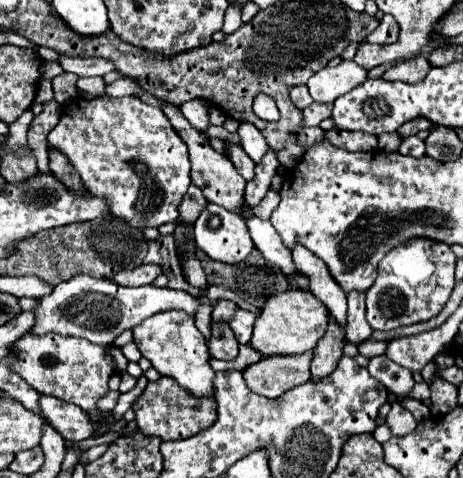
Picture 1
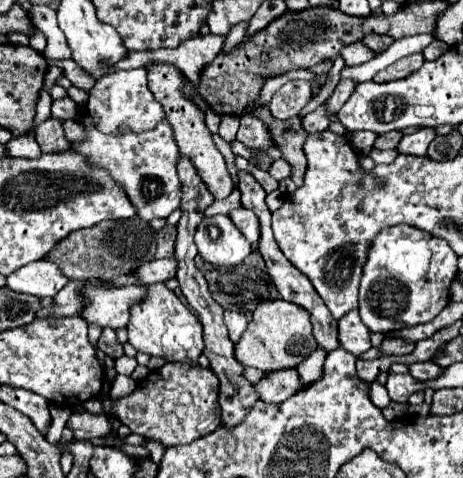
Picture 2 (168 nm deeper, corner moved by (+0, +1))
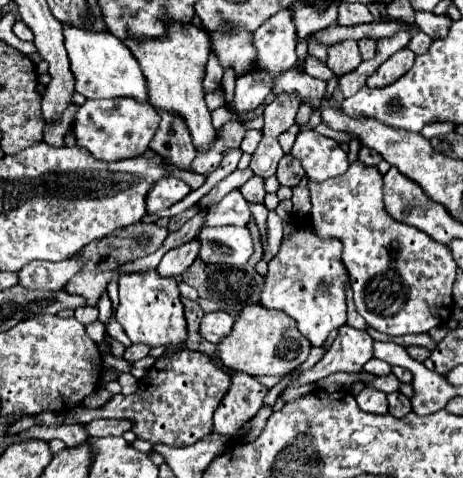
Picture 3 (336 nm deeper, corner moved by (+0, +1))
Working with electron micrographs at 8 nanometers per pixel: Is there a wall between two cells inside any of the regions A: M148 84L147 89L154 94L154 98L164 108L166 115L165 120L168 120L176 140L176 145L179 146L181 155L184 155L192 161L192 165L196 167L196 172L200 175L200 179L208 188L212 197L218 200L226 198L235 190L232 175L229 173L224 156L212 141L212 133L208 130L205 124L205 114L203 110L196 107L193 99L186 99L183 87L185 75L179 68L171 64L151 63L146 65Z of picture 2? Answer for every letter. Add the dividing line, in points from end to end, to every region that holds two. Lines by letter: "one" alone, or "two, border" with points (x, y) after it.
A: one

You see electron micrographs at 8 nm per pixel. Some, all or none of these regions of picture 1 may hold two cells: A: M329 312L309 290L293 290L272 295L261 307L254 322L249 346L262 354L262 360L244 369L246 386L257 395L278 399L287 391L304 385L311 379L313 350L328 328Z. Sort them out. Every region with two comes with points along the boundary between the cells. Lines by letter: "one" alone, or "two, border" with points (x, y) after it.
A: two, border (312, 352), (306, 351), (300, 354), (273, 355), (262, 358)

